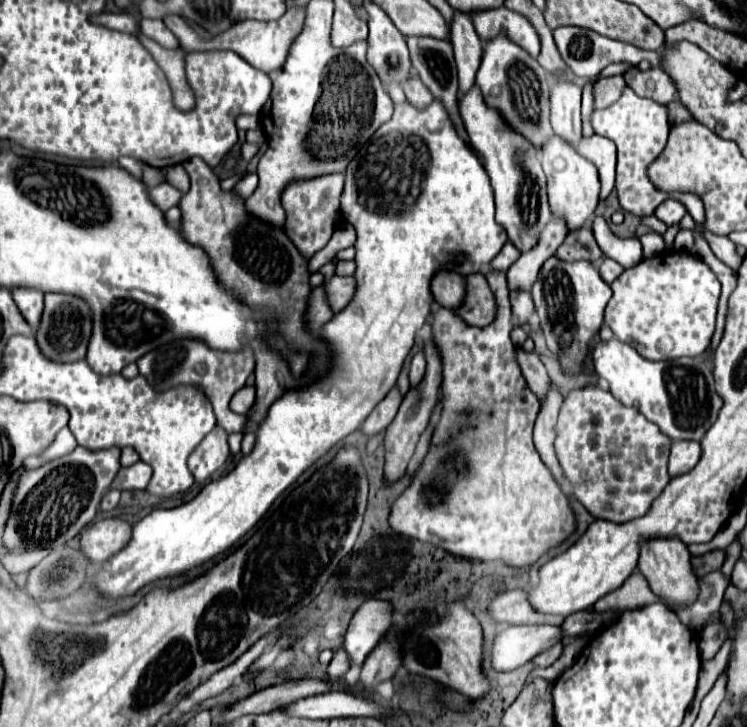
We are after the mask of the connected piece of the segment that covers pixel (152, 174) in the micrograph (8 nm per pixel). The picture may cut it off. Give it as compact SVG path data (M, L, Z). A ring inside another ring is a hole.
M144 166L144 168L142 168L142 182L144 182L144 184L162 184L162 182L164 182L162 170Z

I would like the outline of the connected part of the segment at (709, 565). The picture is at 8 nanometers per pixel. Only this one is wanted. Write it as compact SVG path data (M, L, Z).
M714 550L714 552L708 552L704 556L696 556L692 558L692 568L698 576L704 576L706 572L714 572L714 570L720 570L720 566L724 564L726 560L726 552L720 552L720 550Z

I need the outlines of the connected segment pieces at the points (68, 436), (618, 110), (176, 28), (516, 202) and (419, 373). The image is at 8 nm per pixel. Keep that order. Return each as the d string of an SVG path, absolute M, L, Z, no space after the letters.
M62 428L62 430L58 432L58 436L54 438L54 442L48 446L48 450L42 452L40 456L42 456L44 460L54 460L54 458L60 458L60 456L64 456L64 454L70 454L76 446L78 446L78 442L76 442L74 434L72 434L68 428Z
M626 88L622 98L604 108L604 110L596 110L592 114L592 128L596 134L610 138L616 148L618 148L618 166L616 166L616 190L618 190L618 198L620 198L620 206L636 216L650 216L654 214L654 210L658 208L658 204L662 204L668 198L674 198L678 202L684 204L684 208L688 210L688 214L694 218L696 224L704 226L704 206L702 200L694 194L682 194L682 192L660 192L658 188L654 188L654 184L648 180L646 170L648 166L658 158L658 154L664 150L666 140L668 140L668 132L670 132L670 124L668 124L668 112L666 106L650 100L650 98L640 98L634 94L632 88Z
M290 8L282 18L278 20L270 20L270 22L256 22L256 20L246 20L246 22L238 22L234 24L230 30L210 38L210 40L202 40L194 34L194 30L184 22L182 16L178 14L166 14L164 16L164 24L168 26L168 30L172 30L172 34L180 40L180 48L186 52L194 52L194 50L232 50L238 52L246 62L250 62L252 66L270 72L270 70L278 70L282 68L286 56L288 56L288 48L292 44L292 40L298 36L298 30L302 30L302 22L304 22L304 8L296 10Z
M474 86L468 94L460 96L460 116L468 130L470 142L484 158L484 168L490 176L496 196L496 218L504 226L508 240L524 254L538 244L538 236L550 222L550 208L546 198L546 176L542 172L536 148L520 134L512 132L502 116L484 104L484 98Z
M418 352L414 358L412 358L412 364L410 364L410 386L418 386L418 382L424 378L424 370L426 370L426 360L424 360L424 354Z

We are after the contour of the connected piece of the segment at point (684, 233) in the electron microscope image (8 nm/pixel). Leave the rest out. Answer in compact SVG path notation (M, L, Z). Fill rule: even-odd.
M680 230L674 240L674 247L677 251L690 252L694 245L693 232L690 230ZM687 249L687 250L680 250Z

